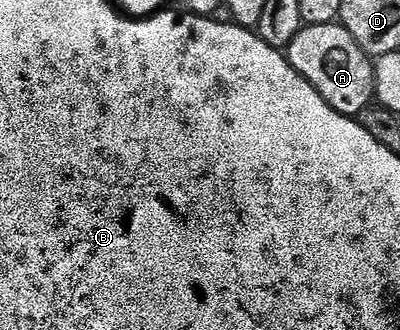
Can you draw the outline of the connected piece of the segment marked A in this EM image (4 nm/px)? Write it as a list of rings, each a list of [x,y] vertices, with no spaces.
[[[342,24],[304,26],[285,50],[285,55],[300,76],[315,87],[317,94],[321,94],[323,101],[337,114],[357,118],[372,103],[375,94],[372,61]]]

